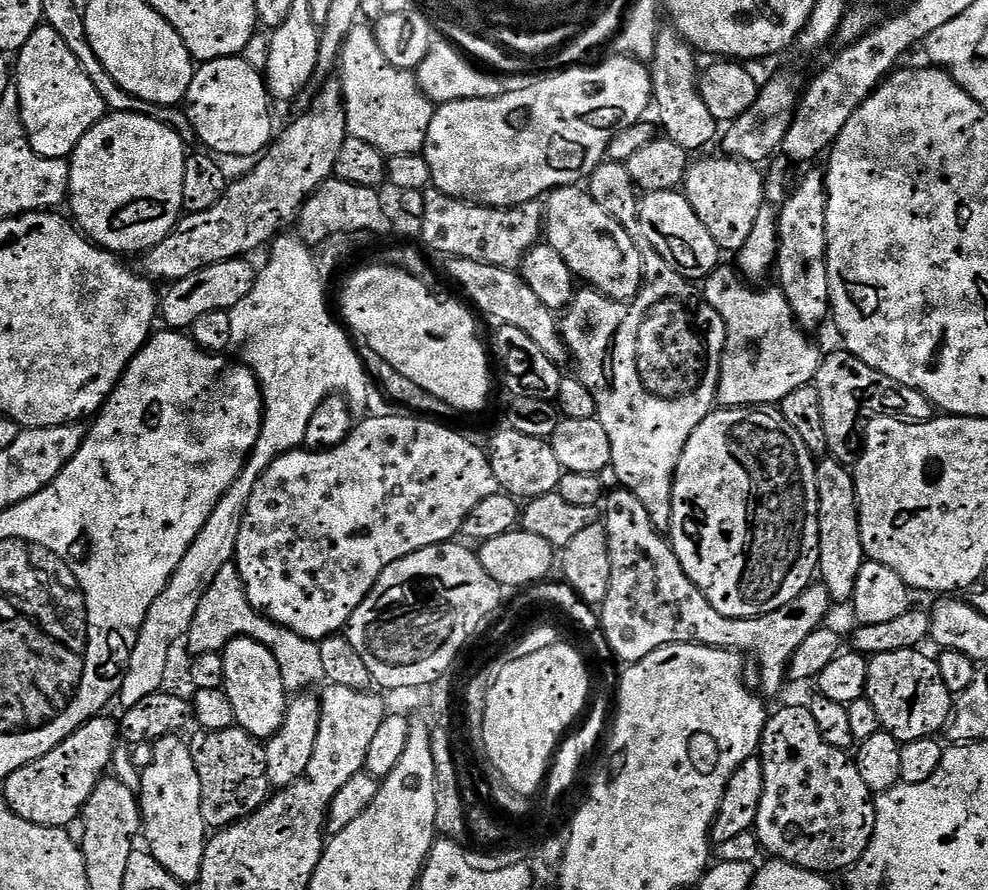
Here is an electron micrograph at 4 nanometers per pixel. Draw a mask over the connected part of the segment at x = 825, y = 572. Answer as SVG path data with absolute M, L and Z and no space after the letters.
M824 458L816 465L816 485L820 507L818 580L826 586L834 602L848 602L854 594L854 582L858 582L858 570L862 570L866 559L860 537L860 507L856 501L856 478L849 465Z

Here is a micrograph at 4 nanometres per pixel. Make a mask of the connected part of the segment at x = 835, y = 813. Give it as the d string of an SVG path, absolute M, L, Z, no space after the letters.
M806 706L780 708L777 712L773 711L769 715L768 725L764 728L764 733L760 739L758 759L762 766L762 802L756 815L754 836L760 839L761 846L769 852L767 855L778 860L784 860L787 864L793 864L799 868L805 868L811 872L821 874L833 874L832 872L844 874L855 868L856 863L862 858L866 846L870 846L870 838L874 834L874 826L876 825L874 793L868 789L866 782L862 782L862 774L858 774L855 759L848 752L843 752L834 746L830 746L830 742L826 742L826 738L822 738L822 734L818 734L818 725L814 723L814 714L810 714L810 710Z

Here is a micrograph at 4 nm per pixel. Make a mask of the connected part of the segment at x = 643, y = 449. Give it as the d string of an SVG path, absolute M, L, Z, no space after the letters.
M647 246L641 247L640 253L644 259L644 282L640 286L640 293L632 301L611 300L609 296L603 296L595 288L584 286L581 287L581 292L579 289L573 295L567 308L563 309L558 323L560 336L564 339L564 345L568 347L574 364L576 360L577 369L575 368L575 371L586 386L586 390L590 390L590 394L594 394L596 419L606 430L606 438L610 438L610 454L612 455L610 466L614 470L614 474L618 474L620 487L626 489L630 494L634 494L634 498L638 498L638 502L642 502L642 506L646 506L646 514L650 514L650 522L654 522L657 530L667 533L672 527L672 483L676 477L676 467L682 458L682 450L686 446L686 442L690 442L690 434L694 434L696 427L717 407L716 391L718 390L720 367L726 346L726 322L722 322L722 314L718 314L718 310L714 310L714 306L704 303L698 295L697 285L691 280L682 278L678 269L670 266L670 262L666 262L666 258L662 258L662 254L658 254Z

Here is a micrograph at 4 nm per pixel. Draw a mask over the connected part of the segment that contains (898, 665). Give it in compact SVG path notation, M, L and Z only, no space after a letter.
M915 648L890 650L890 654L869 659L866 698L878 713L881 729L901 744L943 733L954 715L954 694L942 682L942 670L938 670L931 655L928 657L924 650Z

